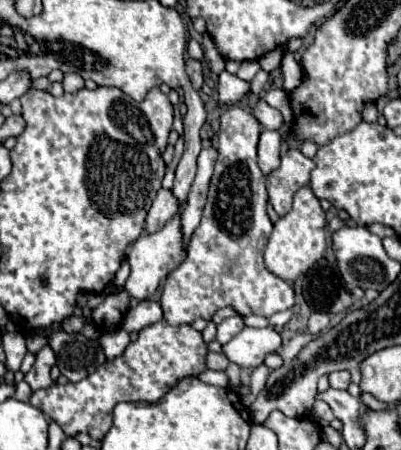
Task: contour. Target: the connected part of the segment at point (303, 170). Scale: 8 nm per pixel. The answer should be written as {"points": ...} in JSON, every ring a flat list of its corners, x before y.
{"points":[[288,149,282,155,280,167,268,175,266,187,270,203,280,217,288,213,288,209,292,207,292,195,296,193,296,189,308,183,310,171,314,167,314,161,308,159,300,149]]}

